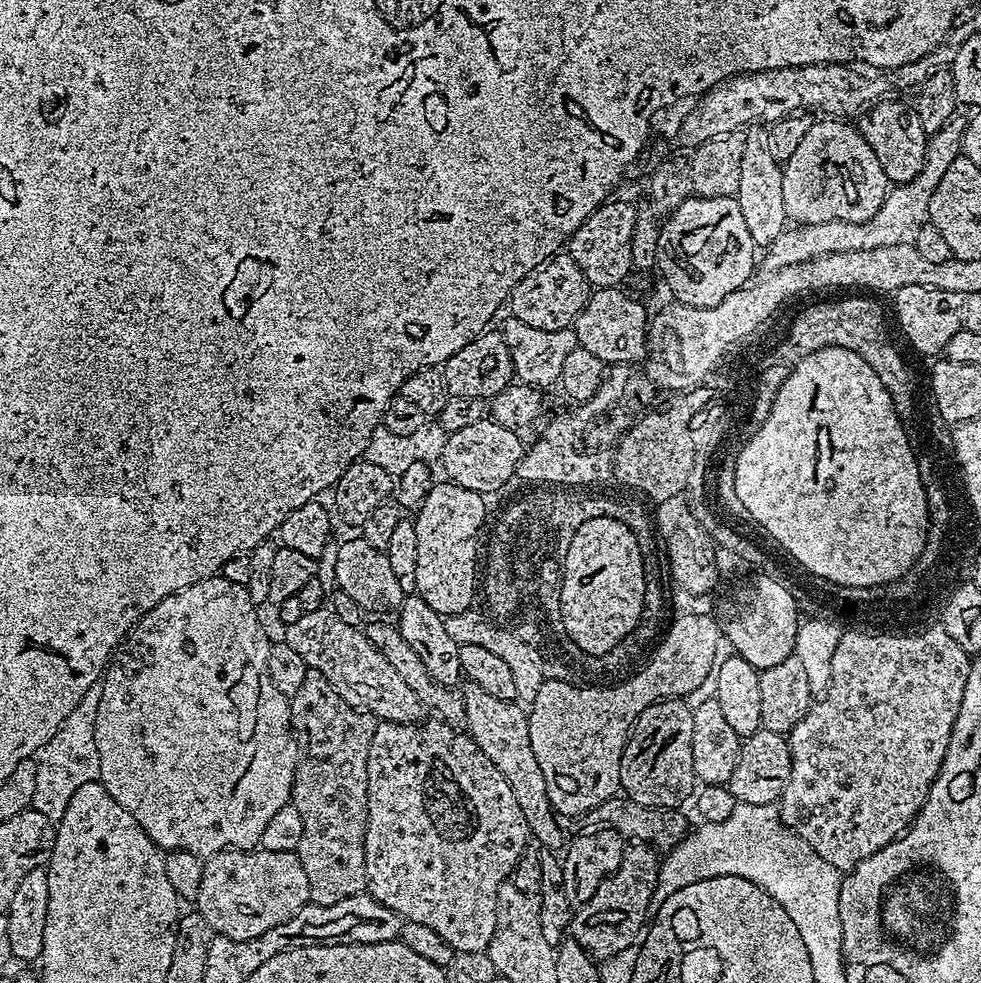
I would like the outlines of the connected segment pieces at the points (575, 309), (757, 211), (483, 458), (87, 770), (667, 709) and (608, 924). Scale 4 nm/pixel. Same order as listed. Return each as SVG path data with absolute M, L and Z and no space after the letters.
M557 254L548 260L543 268L536 269L526 278L522 278L508 297L506 304L512 312L511 319L526 322L534 330L557 332L563 328L572 328L578 314L586 306L590 295L590 285L586 274L578 270L578 262L567 254Z
M752 126L743 133L742 143L742 175L738 177L738 190L735 197L742 210L742 219L746 221L746 230L750 230L750 238L757 246L767 246L782 234L789 223L786 206L782 202L783 167L770 154L770 138L768 128Z
M485 418L472 426L463 427L457 433L448 434L438 464L444 467L448 475L445 477L451 483L466 486L466 490L489 494L517 475L519 462L525 453L525 441L514 434L514 430L506 430L506 426L498 426L490 418Z
M86 695L66 714L62 726L54 730L50 742L36 751L36 773L34 774L34 798L31 811L58 822L66 808L66 802L74 796L78 786L95 784L100 779L100 755L92 741L92 723L96 717L96 700Z
M680 698L651 704L636 720L619 764L621 791L647 808L674 810L693 795L697 785L693 764L692 709Z
M639 842L629 843L618 870L614 870L614 874L610 874L598 890L594 890L594 898L590 898L590 902L579 905L573 911L571 939L588 951L593 960L599 962L610 958L612 954L618 954L618 950L626 950L626 946L641 939L654 904L660 862L657 849Z

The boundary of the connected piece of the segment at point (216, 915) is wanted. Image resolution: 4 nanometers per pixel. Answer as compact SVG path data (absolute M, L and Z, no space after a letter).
M261 847L216 852L204 860L202 884L198 886L194 908L202 914L202 918L206 918L215 935L235 940L258 938L258 934L266 934L266 930L274 930L274 926L290 922L290 918L294 918L302 906L309 904L308 895L304 893L305 883L306 870L302 870L302 862L295 852L267 852Z

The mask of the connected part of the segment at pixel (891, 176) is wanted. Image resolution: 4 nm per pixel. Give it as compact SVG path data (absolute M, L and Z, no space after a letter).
M888 99L877 100L859 117L858 131L866 138L870 150L874 150L888 181L893 185L905 184L922 170L929 135L924 132L919 115L911 103Z

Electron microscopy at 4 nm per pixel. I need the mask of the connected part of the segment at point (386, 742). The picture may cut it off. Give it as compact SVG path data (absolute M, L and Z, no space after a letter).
M439 718L428 719L432 720L425 719L411 724L380 722L373 727L368 751L368 825L364 839L367 891L378 902L382 902L382 906L390 906L390 910L394 910L401 921L419 922L437 932L452 947L453 952L487 952L490 938L494 938L498 890L511 877L518 858L530 844L526 814L522 814L522 806L518 806L518 798L514 798L514 790L510 790L510 782L506 782L502 770L498 770L498 766L486 758L486 754L472 741L467 731L455 732L451 723Z

